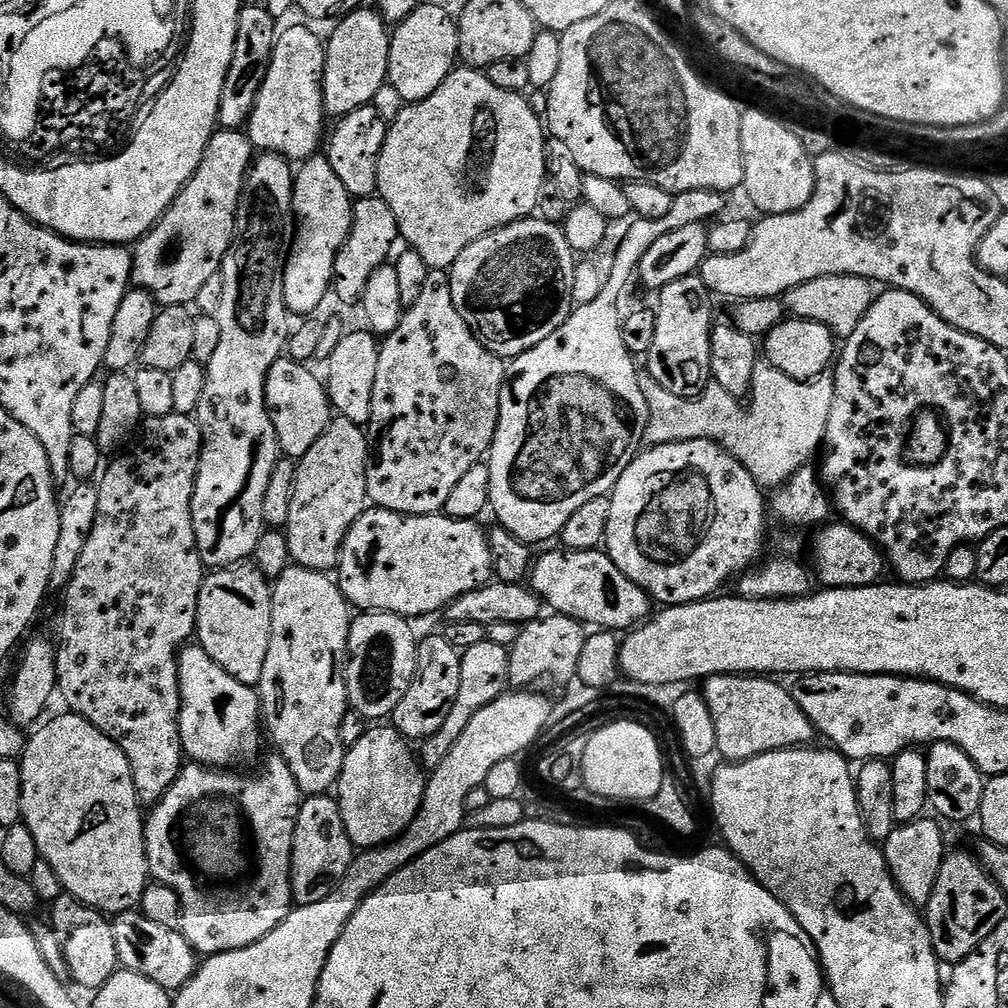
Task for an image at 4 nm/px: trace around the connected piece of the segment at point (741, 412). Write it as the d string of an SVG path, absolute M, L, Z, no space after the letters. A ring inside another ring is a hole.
M761 363L754 370L754 382L748 408L743 408L741 401L734 394L726 394L722 386L715 382L709 384L708 389L701 396L694 398L682 398L678 394L670 394L670 390L662 390L658 382L647 374L641 375L640 385L642 394L646 398L646 410L648 411L648 425L644 435L644 443L649 448L662 446L670 442L686 442L687 440L715 440L717 444L723 444L724 449L735 460L742 462L746 470L765 489L775 490L793 476L800 468L809 463L812 455L821 451L824 435L826 434L826 422L830 422L830 406L834 406L835 375L825 374L816 380L795 380L782 370L772 367L771 364Z

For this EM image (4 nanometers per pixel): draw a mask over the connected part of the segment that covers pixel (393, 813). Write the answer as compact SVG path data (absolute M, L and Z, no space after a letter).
M372 726L365 731L360 741L345 751L344 765L334 792L340 802L342 822L346 822L346 834L350 834L352 843L357 849L381 848L383 844L397 840L416 820L428 781L417 753L413 749L411 752L408 748L411 748L409 741L405 740L395 728Z

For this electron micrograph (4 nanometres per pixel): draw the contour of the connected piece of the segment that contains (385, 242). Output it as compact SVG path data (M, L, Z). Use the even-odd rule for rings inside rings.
M379 196L357 199L353 203L351 232L335 259L334 296L344 304L359 305L371 275L389 261L392 245L397 244L399 235L397 218L384 199Z

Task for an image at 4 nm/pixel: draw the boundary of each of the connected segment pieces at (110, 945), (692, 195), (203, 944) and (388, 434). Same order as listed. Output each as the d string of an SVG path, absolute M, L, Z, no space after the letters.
M67 894L51 902L50 909L50 925L61 943L71 979L89 990L101 988L106 982L110 982L112 975L121 967L118 945L114 942L112 920L105 913Z
M690 190L689 192L673 195L670 211L664 217L633 219L627 225L629 228L625 230L624 237L621 238L620 245L616 248L616 253L611 253L612 272L608 276L603 296L606 298L611 298L611 296L623 297L627 293L628 283L637 279L640 270L640 259L650 251L650 246L654 246L654 242L658 242L658 238L662 238L662 234L670 234L674 230L682 230L682 226L704 224L709 222L708 220L713 219L712 221L715 221L717 218L723 217L725 215L724 200L726 200L726 196L723 192Z
M273 754L264 764L264 769L257 776L243 776L240 770L221 770L209 768L195 762L180 769L174 786L166 792L162 799L147 813L144 825L144 845L148 855L148 870L153 881L170 886L178 894L182 902L182 922L179 929L201 957L217 956L220 952L242 950L270 934L283 922L294 907L292 899L292 847L294 846L294 830L298 822L298 814L302 803L302 793L290 766L283 756Z
M444 270L429 271L426 286L422 286L422 294L418 294L418 302L407 305L402 322L398 322L396 329L388 336L383 337L380 346L378 379L374 381L374 410L372 411L372 423L370 425L370 444L374 449L374 455L368 465L368 477L366 478L369 501L375 507L385 508L391 512L406 514L407 516L435 516L443 513L454 486L458 486L459 480L476 464L481 463L492 451L494 434L500 417L500 399L504 389L505 375L505 361L494 355L484 345L484 341L473 332L472 327L466 322L466 318L462 318L462 314L458 314L458 306L454 306L454 298L450 294L448 272Z

